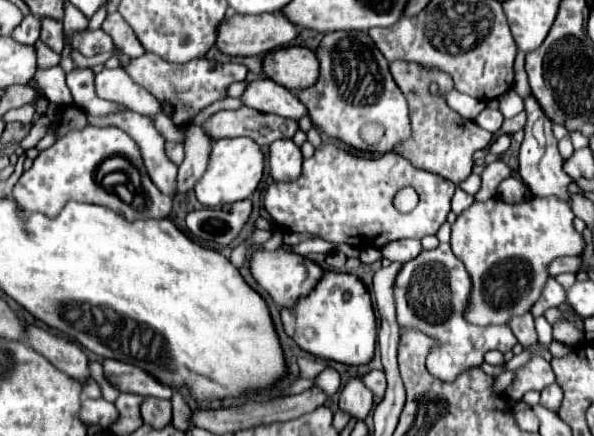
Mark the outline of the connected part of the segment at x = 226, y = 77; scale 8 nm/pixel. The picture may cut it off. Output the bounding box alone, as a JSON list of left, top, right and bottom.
[125,53,247,125]

